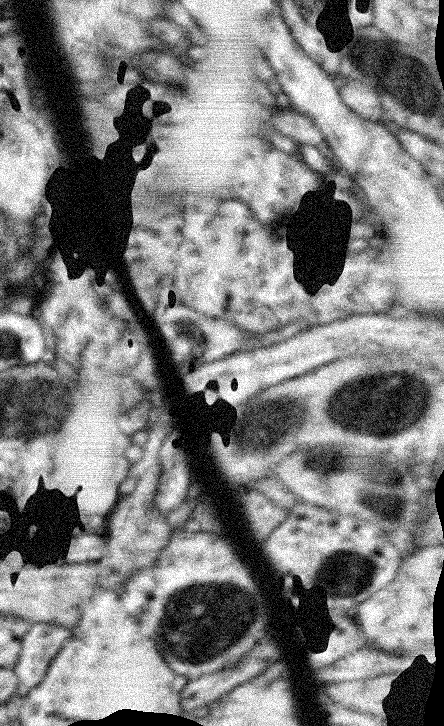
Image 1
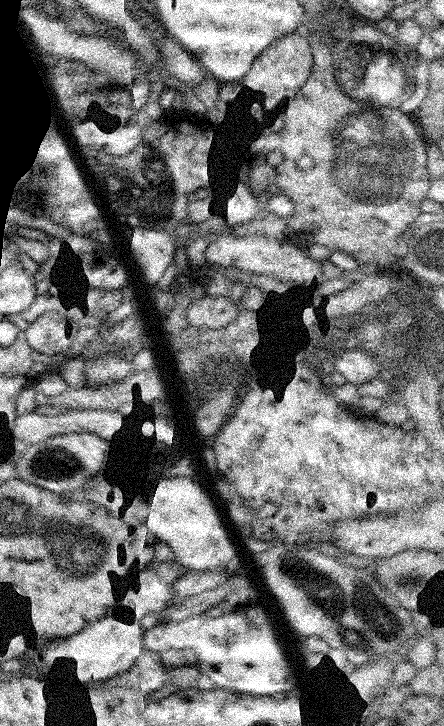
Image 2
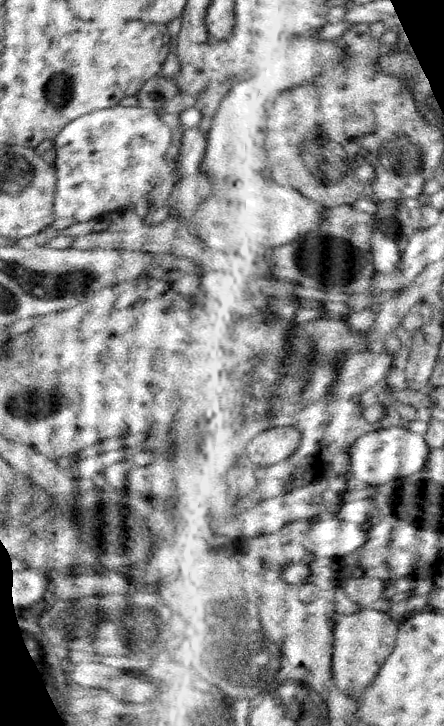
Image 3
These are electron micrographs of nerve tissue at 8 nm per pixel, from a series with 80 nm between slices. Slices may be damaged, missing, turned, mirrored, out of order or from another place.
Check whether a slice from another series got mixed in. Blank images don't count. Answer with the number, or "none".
none

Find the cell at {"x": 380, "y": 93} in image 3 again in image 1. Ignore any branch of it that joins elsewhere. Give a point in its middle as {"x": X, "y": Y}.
{"x": 12, "y": 435}

